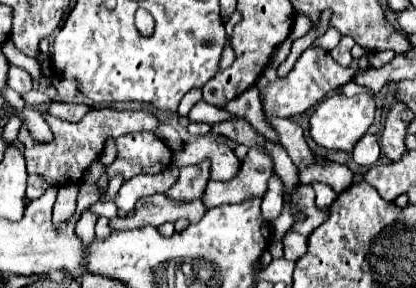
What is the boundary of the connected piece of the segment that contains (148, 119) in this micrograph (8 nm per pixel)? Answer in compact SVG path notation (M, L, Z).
M101 108L101 110L91 110L81 122L65 122L65 120L59 120L59 118L53 118L51 114L45 114L49 116L49 126L53 128L53 142L49 144L43 144L43 142L35 142L33 136L27 132L25 126L21 126L19 130L19 142L23 142L25 146L25 160L27 160L27 172L29 174L41 174L45 176L47 182L51 184L71 184L71 182L77 182L81 180L83 176L83 170L91 164L91 160L95 160L101 152L103 152L103 146L105 146L105 140L109 136L115 136L114 132L118 132L120 135L131 134L139 131L154 131L159 126L159 120L157 116L149 110L149 108L143 108L141 110L111 110L111 108Z

